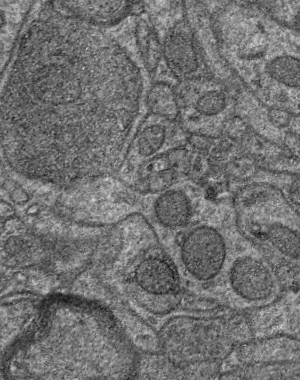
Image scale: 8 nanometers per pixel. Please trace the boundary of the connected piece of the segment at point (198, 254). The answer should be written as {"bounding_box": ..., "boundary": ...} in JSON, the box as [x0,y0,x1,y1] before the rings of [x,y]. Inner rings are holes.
{"bounding_box":[58,174,284,312],"boundary":[[[115,174],[77,180],[63,188],[58,200],[58,214],[71,221],[114,227],[129,215],[143,216],[152,227],[158,245],[174,265],[180,286],[187,294],[212,300],[233,312],[247,312],[274,303],[284,290],[275,268],[264,258],[261,248],[239,230],[233,195],[213,197],[202,183],[195,182],[188,174],[174,174],[172,182],[159,191],[140,192],[124,184]]]}

